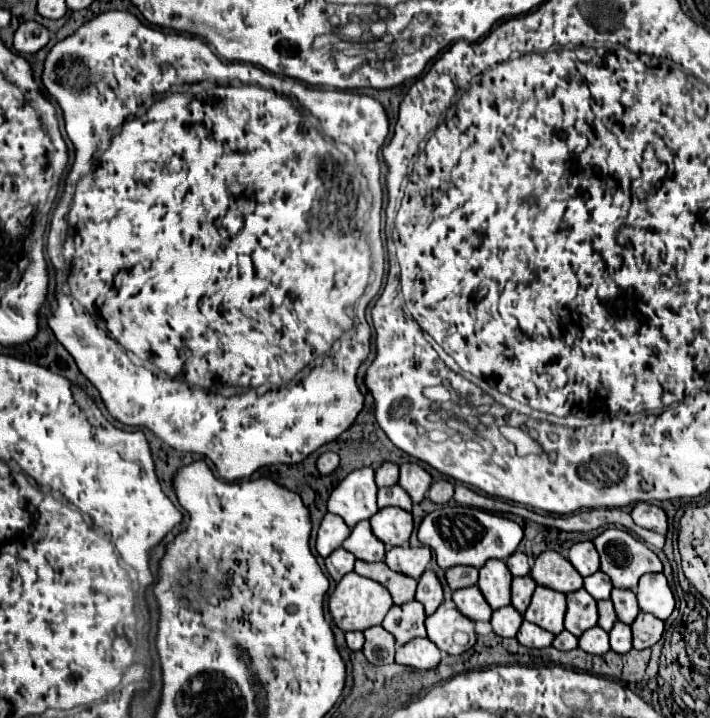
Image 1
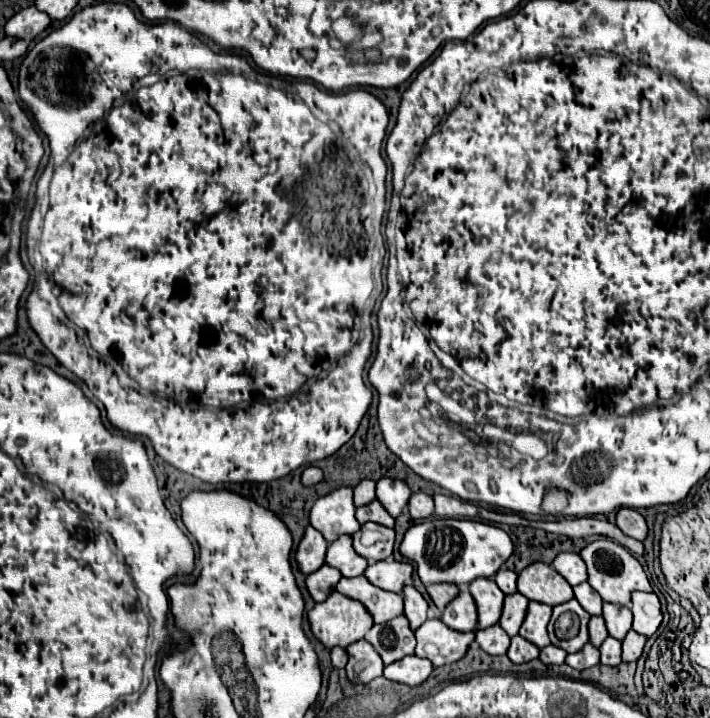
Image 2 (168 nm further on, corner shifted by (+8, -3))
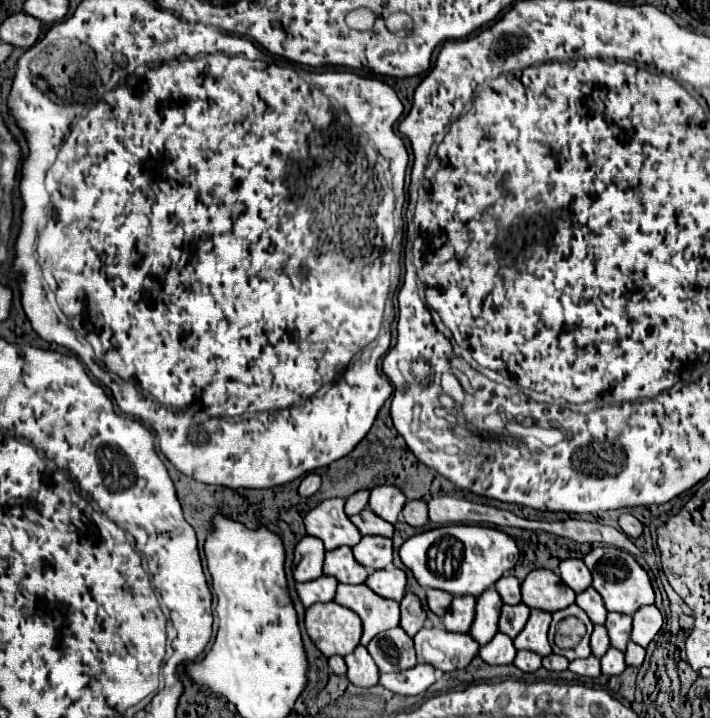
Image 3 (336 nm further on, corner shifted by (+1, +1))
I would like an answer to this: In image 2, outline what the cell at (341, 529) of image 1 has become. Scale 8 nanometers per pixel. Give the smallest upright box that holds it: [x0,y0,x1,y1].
[296,526,328,574]

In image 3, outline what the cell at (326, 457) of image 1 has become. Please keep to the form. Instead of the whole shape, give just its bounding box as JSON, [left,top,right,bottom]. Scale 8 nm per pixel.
[299,472,321,496]

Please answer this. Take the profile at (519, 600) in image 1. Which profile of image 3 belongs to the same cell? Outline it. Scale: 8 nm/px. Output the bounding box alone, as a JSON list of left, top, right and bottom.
[499,602,531,638]

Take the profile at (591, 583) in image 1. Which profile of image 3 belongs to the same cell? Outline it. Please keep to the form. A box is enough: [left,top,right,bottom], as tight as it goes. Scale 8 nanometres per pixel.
[575,586,607,624]

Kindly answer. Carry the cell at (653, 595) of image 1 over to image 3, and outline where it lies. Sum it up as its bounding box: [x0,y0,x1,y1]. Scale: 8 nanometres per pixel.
[633,604,665,648]

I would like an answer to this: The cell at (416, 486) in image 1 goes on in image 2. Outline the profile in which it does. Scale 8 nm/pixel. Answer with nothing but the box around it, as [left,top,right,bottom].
[376,478,410,518]

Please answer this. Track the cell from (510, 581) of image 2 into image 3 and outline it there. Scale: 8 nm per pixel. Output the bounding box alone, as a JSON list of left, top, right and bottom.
[495,576,521,604]

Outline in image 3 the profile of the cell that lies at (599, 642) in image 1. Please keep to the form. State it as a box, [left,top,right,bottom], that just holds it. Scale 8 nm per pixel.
[569,656,601,678]

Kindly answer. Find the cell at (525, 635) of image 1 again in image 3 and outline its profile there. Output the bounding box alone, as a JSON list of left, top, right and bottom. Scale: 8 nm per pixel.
[513,650,541,672]

